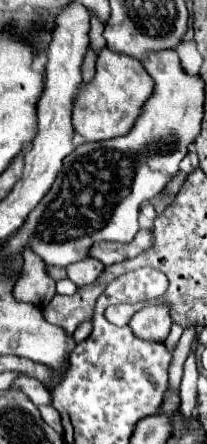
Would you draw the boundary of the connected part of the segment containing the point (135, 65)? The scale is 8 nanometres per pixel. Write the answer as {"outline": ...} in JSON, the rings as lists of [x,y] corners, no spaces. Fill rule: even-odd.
{"outline":[[[103,48],[97,58],[95,78],[89,84],[83,84],[75,98],[73,128],[87,142],[99,142],[99,140],[125,136],[135,124],[137,116],[141,116],[143,104],[153,94],[153,88],[155,88],[155,82],[139,60],[135,60],[133,56]]]}

